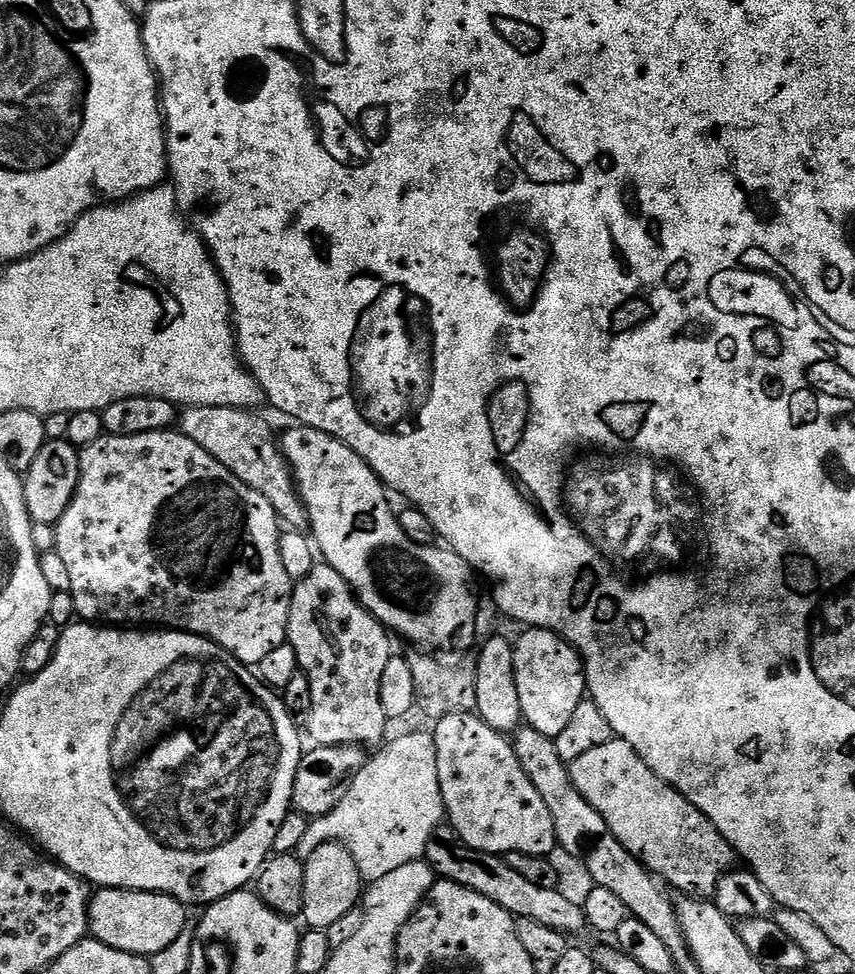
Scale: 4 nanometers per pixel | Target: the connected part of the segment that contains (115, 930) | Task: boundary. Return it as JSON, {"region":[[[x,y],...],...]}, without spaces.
{"region":[[[102,888],[88,901],[88,931],[91,939],[114,950],[150,958],[178,942],[178,938],[189,927],[188,912],[189,909],[182,901],[173,896],[164,896],[160,892]]]}

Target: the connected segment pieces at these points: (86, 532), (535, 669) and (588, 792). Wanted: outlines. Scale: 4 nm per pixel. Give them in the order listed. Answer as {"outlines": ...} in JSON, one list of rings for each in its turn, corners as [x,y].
{"outlines":[[[[179,430],[134,434],[133,436],[110,436],[100,434],[93,444],[79,449],[80,481],[78,490],[62,518],[54,525],[56,532],[56,552],[68,571],[68,584],[72,587],[72,604],[81,621],[103,622],[108,626],[163,626],[178,632],[193,632],[213,640],[220,648],[225,648],[238,662],[249,666],[259,666],[266,654],[278,650],[288,638],[288,619],[292,605],[294,581],[282,566],[280,538],[282,521],[274,506],[250,486],[246,486],[222,462],[210,458],[198,442],[186,438]]],[[[528,628],[514,640],[514,681],[517,683],[523,723],[539,734],[555,738],[570,723],[574,710],[586,698],[584,662],[580,653],[555,632]]],[[[614,738],[606,742],[606,746],[598,746],[587,754],[582,754],[582,758],[578,758],[570,766],[570,773],[574,786],[578,786],[578,794],[582,794],[582,798],[586,798],[586,802],[590,802],[590,806],[594,806],[598,814],[602,814],[614,838],[618,838],[618,842],[626,846],[628,853],[636,857],[653,876],[663,881],[669,889],[677,888],[685,897],[715,897],[720,879],[727,872],[733,871],[735,864],[732,863],[737,863],[736,853],[732,851],[730,842],[722,838],[714,822],[710,822],[710,818],[706,818],[706,814],[695,808],[682,793],[674,790],[674,786],[658,778],[658,774],[654,774],[654,770],[650,770],[650,766],[642,762],[634,746]]]]}

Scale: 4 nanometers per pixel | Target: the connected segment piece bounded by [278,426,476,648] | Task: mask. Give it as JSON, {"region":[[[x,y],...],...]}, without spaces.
{"region":[[[292,426],[284,437],[279,437],[278,443],[292,467],[296,491],[304,502],[306,524],[309,529],[312,527],[310,536],[323,563],[346,578],[359,604],[389,633],[405,636],[420,648],[470,647],[476,640],[476,592],[472,589],[474,569],[447,546],[412,542],[399,525],[397,509],[392,509],[388,501],[389,489],[381,484],[375,470],[336,436],[317,428]]]}

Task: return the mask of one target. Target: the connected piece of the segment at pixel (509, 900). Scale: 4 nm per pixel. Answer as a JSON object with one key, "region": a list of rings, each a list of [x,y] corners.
{"region":[[[443,824],[428,844],[426,858],[441,879],[458,882],[459,885],[481,893],[490,902],[498,902],[502,910],[517,918],[534,918],[542,926],[550,926],[565,934],[585,931],[584,910],[560,888],[533,886],[527,878],[522,878],[518,870],[510,870],[507,859],[489,852],[474,851],[467,847],[449,824]]]}

